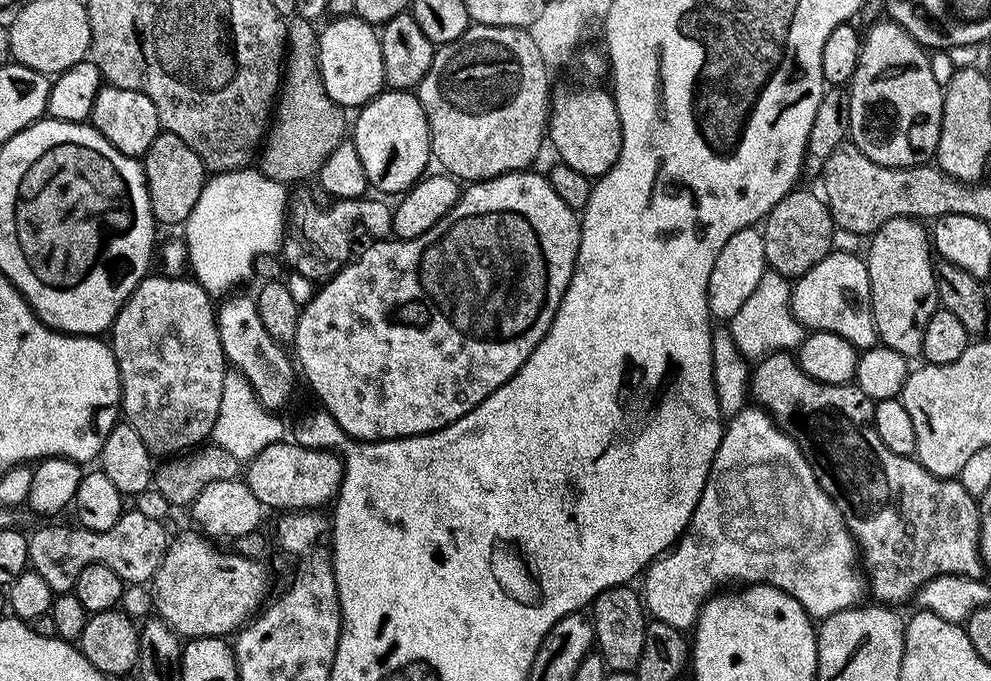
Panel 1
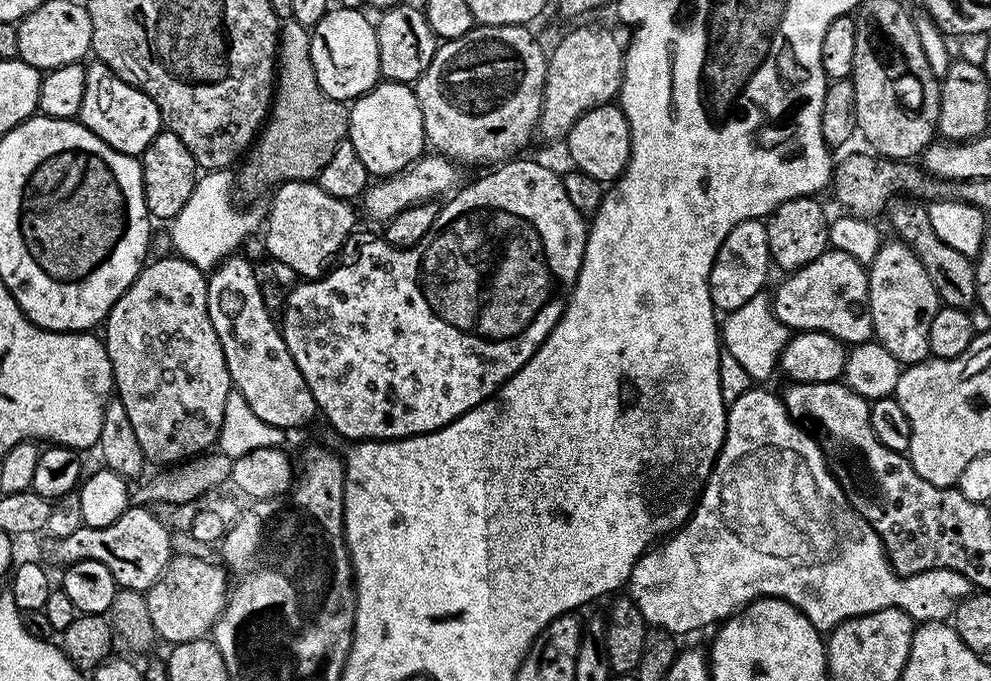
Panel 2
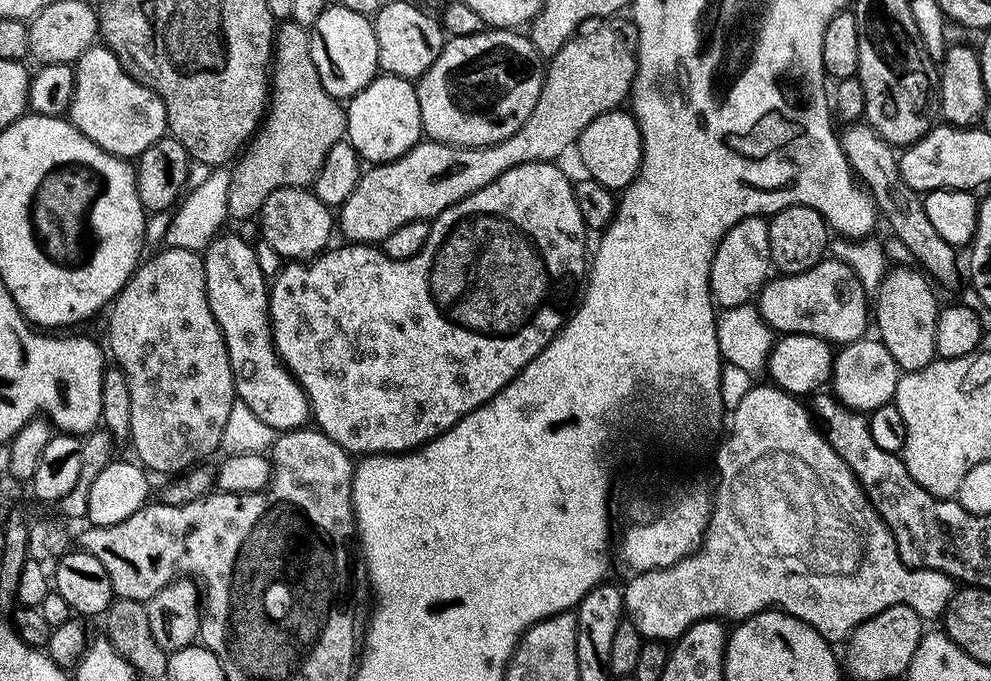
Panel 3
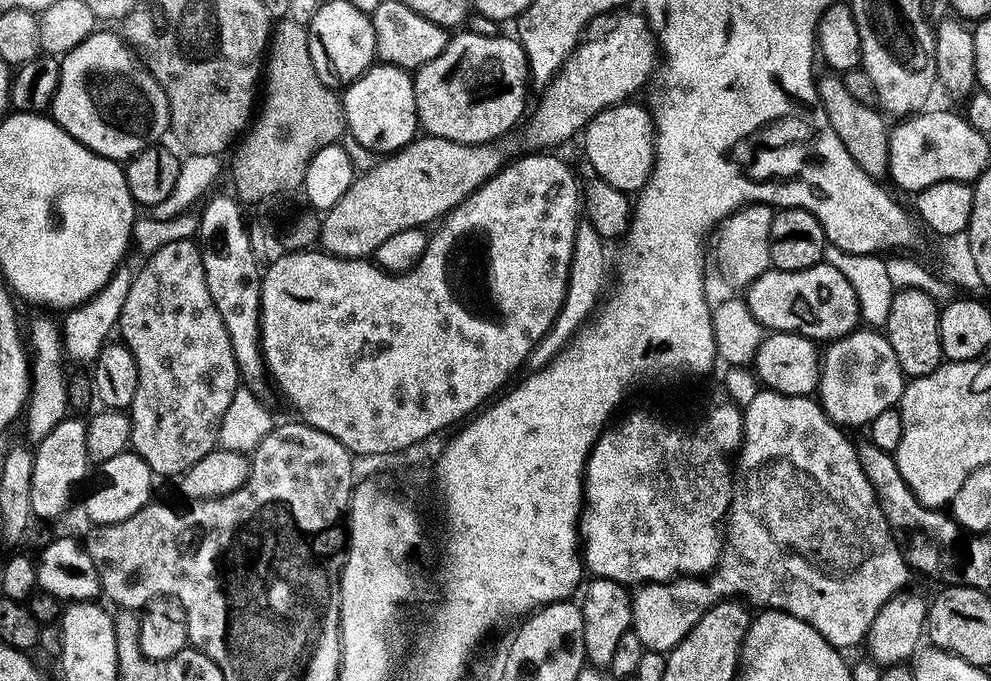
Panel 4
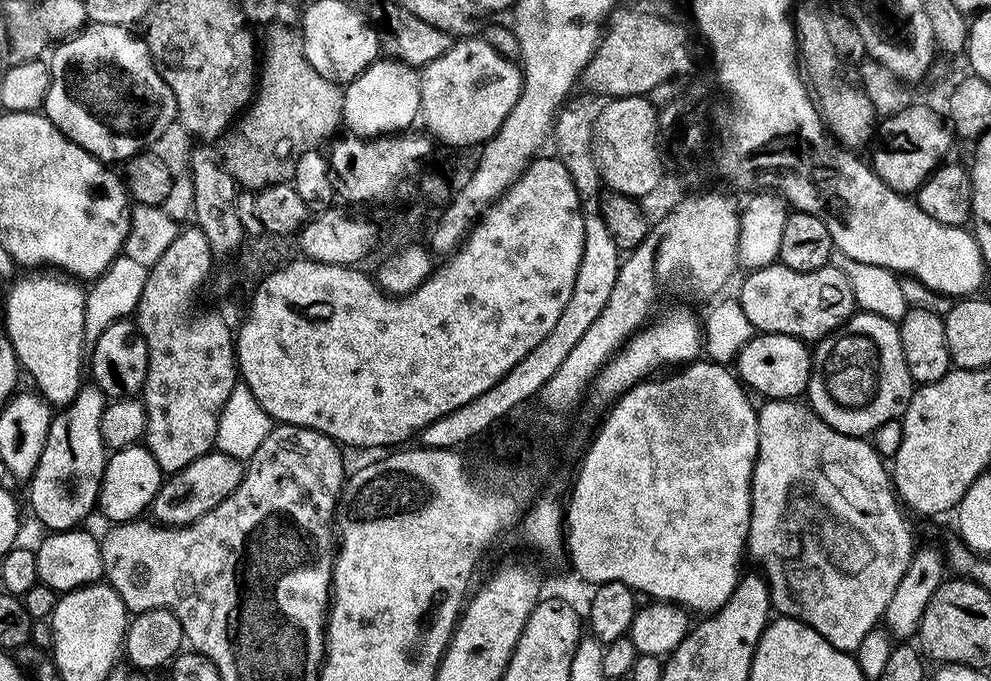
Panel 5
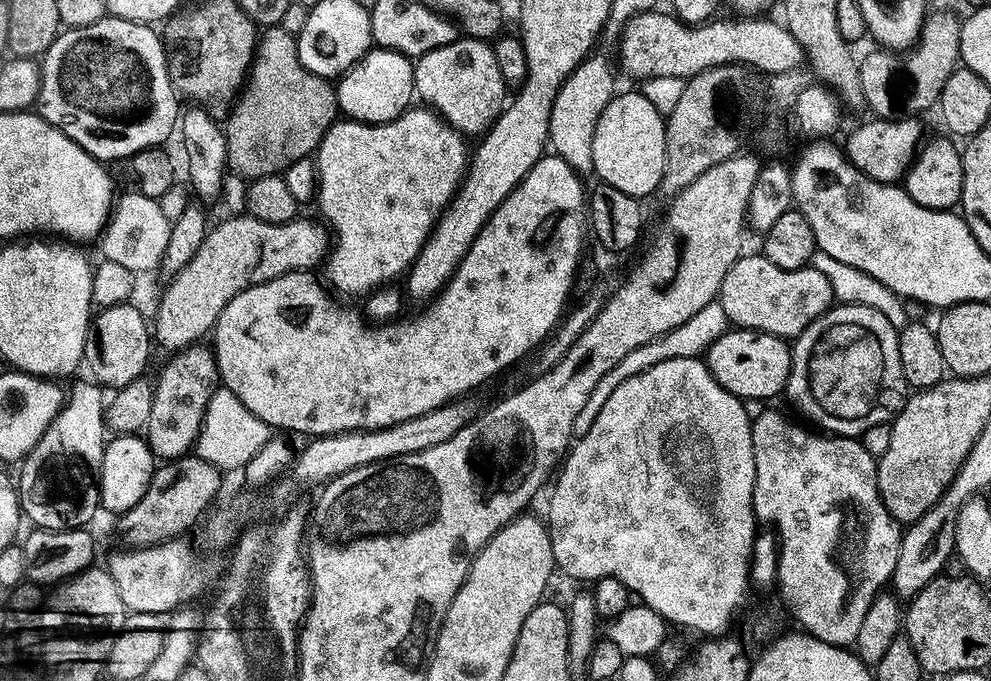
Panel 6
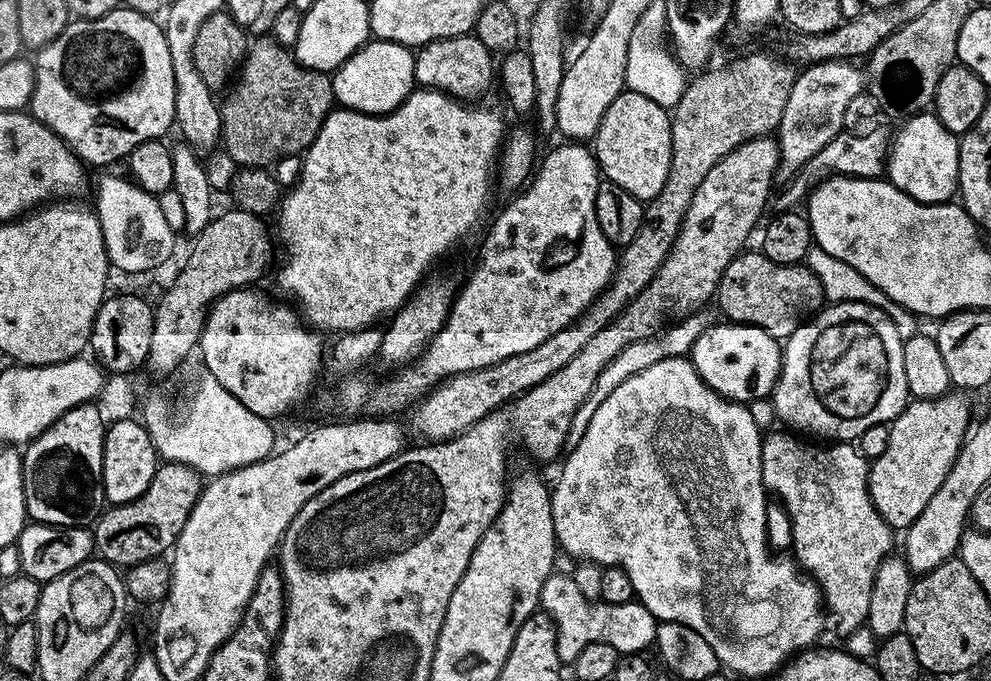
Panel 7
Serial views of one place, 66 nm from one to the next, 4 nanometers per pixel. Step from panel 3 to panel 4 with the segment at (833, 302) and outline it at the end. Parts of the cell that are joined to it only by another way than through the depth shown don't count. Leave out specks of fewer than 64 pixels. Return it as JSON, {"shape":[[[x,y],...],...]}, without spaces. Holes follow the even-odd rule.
{"shape":[[[823,262],[797,272],[775,270],[763,272],[753,284],[748,285],[746,303],[750,314],[754,314],[761,328],[772,332],[797,332],[800,336],[807,336],[813,342],[839,340],[841,336],[846,336],[861,323],[860,307],[858,298],[854,294],[854,286],[850,286],[850,282],[846,282],[846,278],[842,278],[842,274],[834,270],[834,266]]]}

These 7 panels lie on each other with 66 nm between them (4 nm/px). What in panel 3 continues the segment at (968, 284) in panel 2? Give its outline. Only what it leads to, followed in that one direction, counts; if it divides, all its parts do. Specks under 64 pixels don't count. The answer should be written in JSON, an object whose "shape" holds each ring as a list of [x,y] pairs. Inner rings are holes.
{"shape":[[[852,122],[846,127],[840,134],[843,152],[857,179],[871,194],[881,217],[886,217],[895,236],[922,264],[921,269],[929,277],[934,276],[944,284],[954,283],[957,249],[934,229],[926,215],[923,197],[901,178],[899,159],[893,145],[886,143],[866,122]]]}

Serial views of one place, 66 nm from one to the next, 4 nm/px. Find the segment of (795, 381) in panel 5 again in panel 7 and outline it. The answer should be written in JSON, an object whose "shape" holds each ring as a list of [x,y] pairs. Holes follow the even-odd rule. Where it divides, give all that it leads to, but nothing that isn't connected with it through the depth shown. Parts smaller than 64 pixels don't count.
{"shape":[[[713,323],[692,347],[690,359],[702,382],[706,382],[706,386],[713,388],[719,396],[737,404],[748,404],[763,396],[764,399],[771,397],[780,377],[781,341],[753,324],[723,323]]]}

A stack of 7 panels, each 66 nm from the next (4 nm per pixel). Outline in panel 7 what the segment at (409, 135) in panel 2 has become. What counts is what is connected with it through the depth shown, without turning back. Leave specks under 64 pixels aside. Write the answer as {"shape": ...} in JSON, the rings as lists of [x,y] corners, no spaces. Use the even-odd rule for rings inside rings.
{"shape":[[[372,38],[367,44],[362,45],[344,65],[331,73],[331,77],[332,95],[339,107],[350,108],[354,112],[365,112],[371,116],[383,116],[386,112],[393,112],[413,92],[416,84],[416,57],[413,49]]]}

